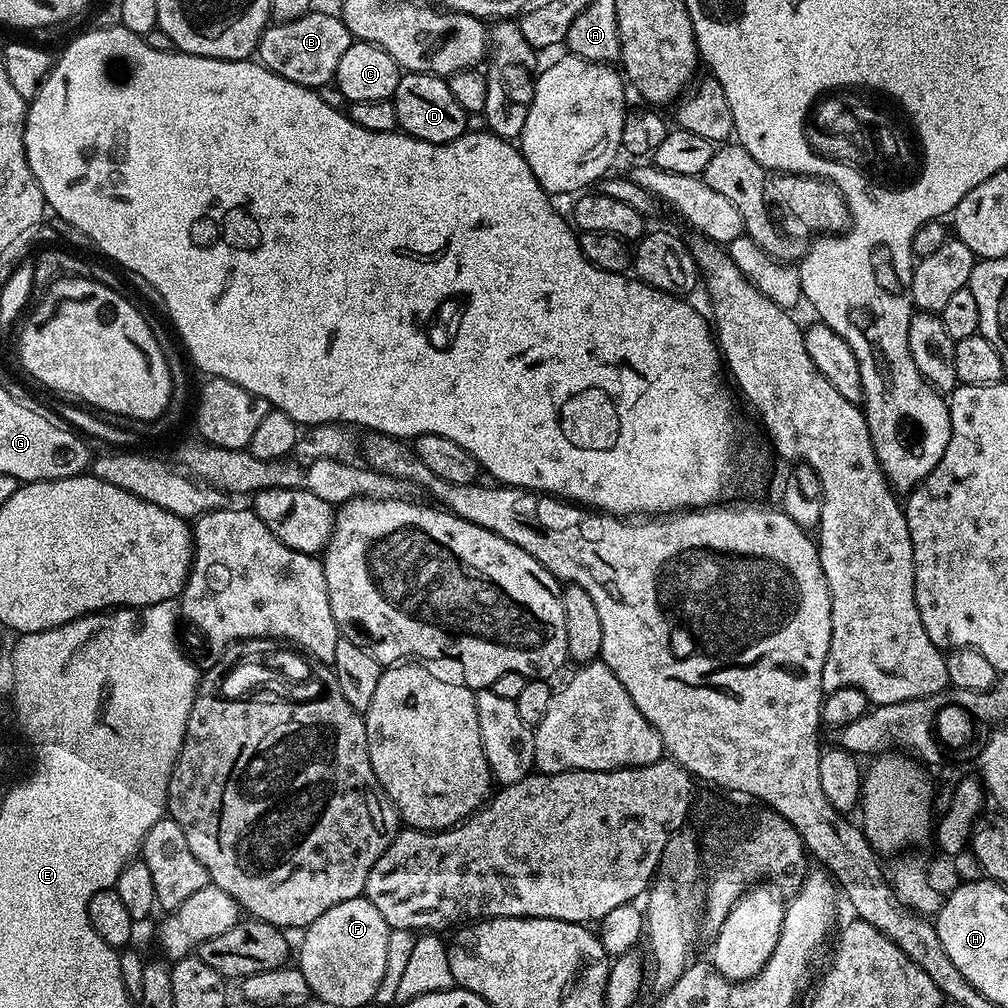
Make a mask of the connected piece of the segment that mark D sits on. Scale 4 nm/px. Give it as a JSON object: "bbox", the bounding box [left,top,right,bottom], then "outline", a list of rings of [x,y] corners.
{"bbox":[391,72,469,144],"outline":[[[404,72],[391,102],[398,114],[399,131],[405,136],[413,136],[422,142],[445,144],[464,135],[469,127],[469,113],[464,112],[462,106],[458,106],[454,94],[450,94],[447,79],[443,76],[425,72]]]}

